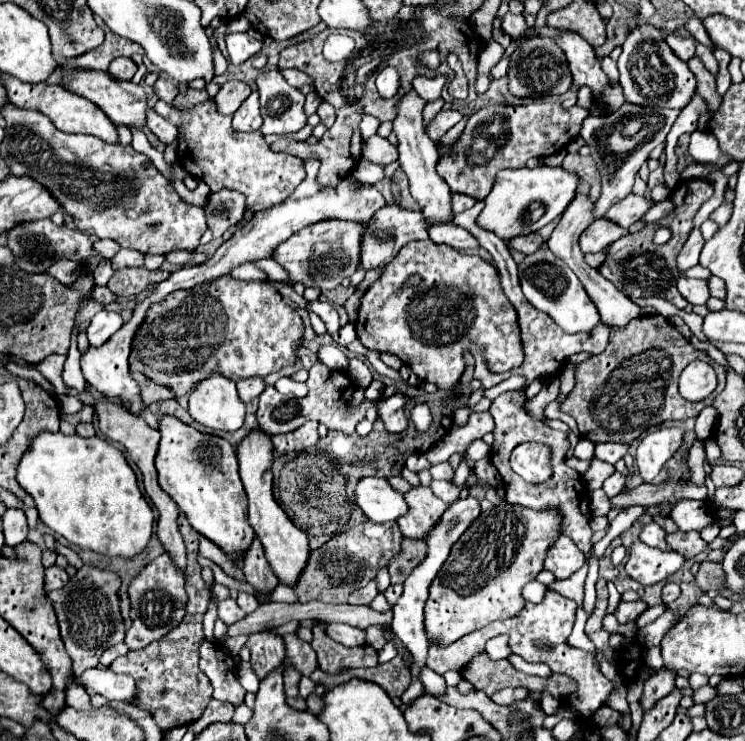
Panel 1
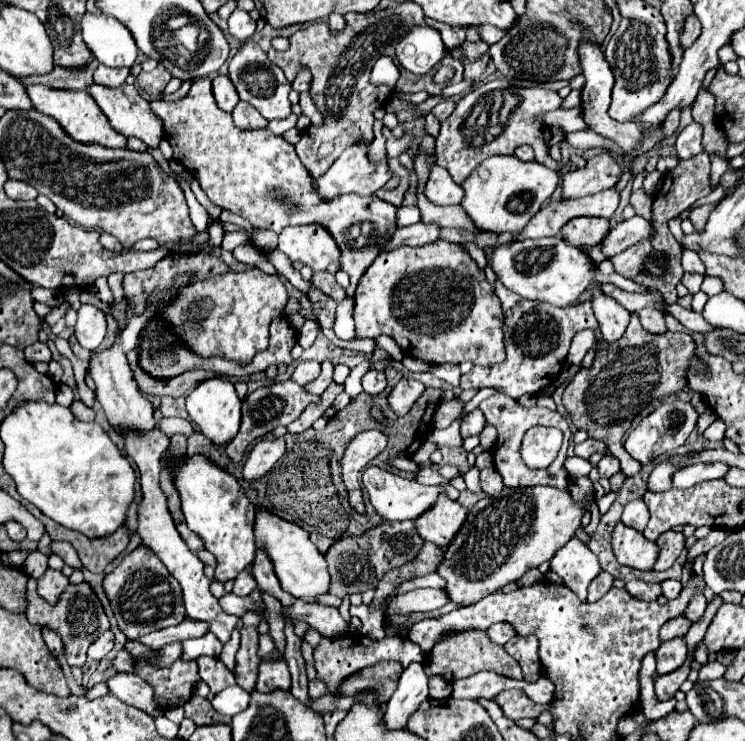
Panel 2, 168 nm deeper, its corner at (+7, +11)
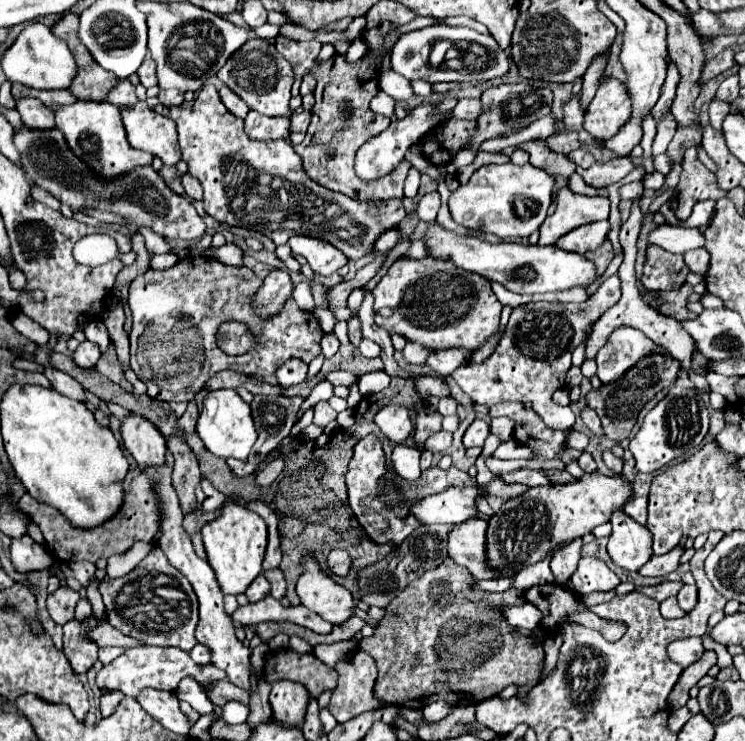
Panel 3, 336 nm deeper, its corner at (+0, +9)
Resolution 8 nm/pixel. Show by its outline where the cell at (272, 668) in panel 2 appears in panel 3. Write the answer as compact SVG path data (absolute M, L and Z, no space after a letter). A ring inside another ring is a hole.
M277 680L273 682L273 690L269 696L273 716L279 722L287 724L303 724L303 710L307 708L307 688L299 682L291 680Z

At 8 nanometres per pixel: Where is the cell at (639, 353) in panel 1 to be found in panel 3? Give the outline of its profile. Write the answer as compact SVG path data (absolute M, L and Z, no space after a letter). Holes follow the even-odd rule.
M649 354L645 358L641 358L633 368L629 368L619 380L603 384L601 388L593 388L591 392L587 392L585 400L587 406L593 408L597 412L597 416L601 418L601 426L605 430L605 436L609 440L613 440L615 444L621 444L629 438L631 428L637 422L637 416L641 412L641 408L663 388L669 388L675 384L677 380L677 372L679 372L679 360L665 356L665 354Z

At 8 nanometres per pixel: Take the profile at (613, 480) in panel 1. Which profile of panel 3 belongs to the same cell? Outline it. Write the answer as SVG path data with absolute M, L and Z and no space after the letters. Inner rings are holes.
M605 450L603 452L603 460L605 460L605 464L607 464L607 468L613 472L613 474L621 474L621 470L623 470L623 460L621 458L617 458L617 456L613 456L609 450Z

